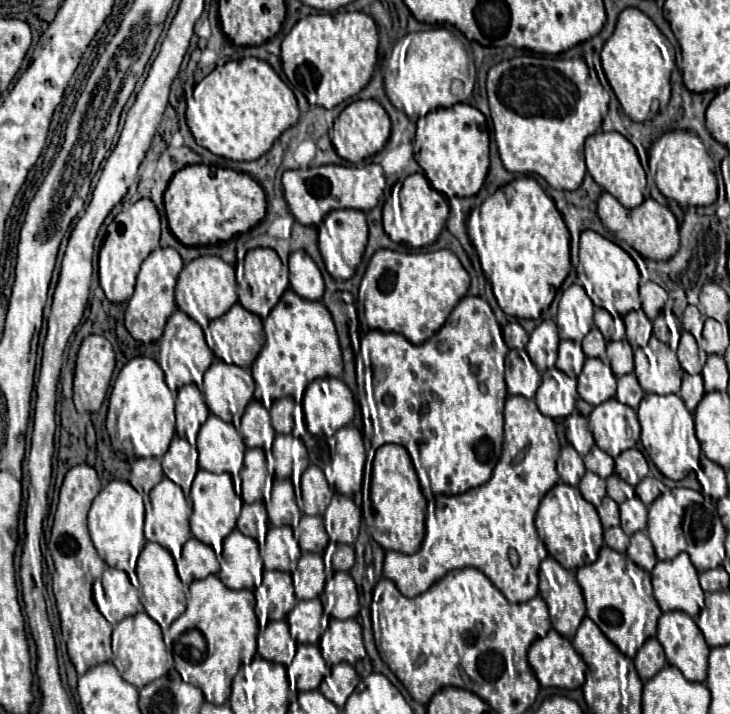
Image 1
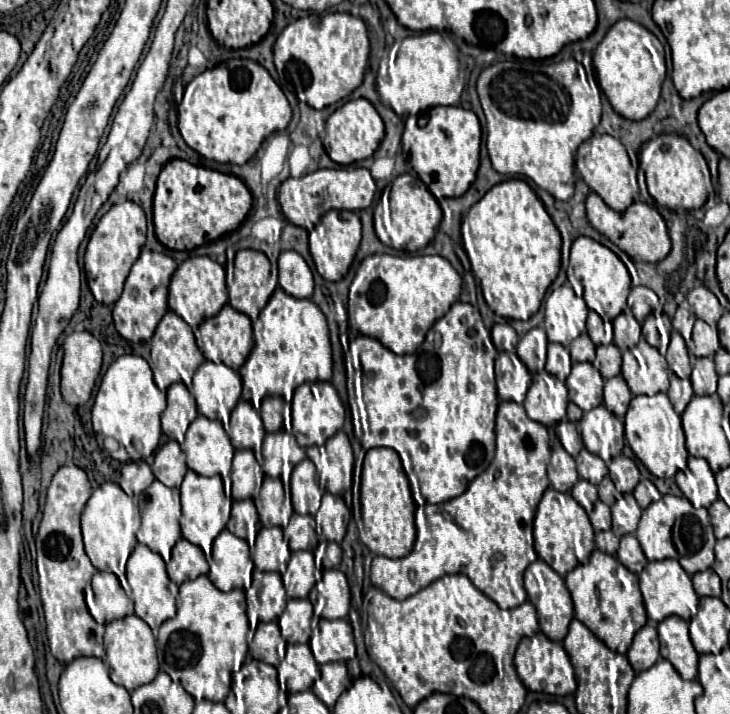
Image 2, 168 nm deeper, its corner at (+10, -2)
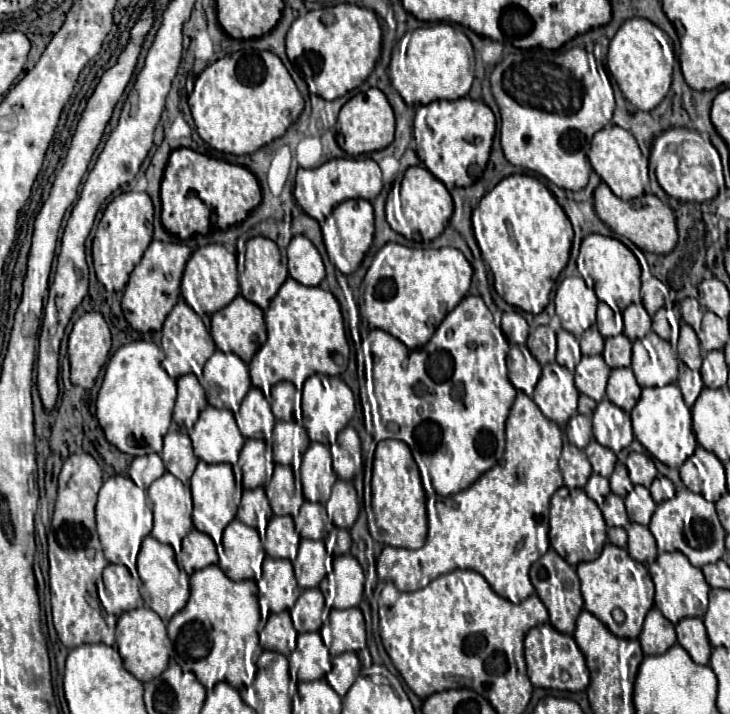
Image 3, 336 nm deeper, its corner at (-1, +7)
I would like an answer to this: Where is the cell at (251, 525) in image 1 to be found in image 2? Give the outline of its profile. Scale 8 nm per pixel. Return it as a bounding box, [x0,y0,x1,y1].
[226,500,259,550]

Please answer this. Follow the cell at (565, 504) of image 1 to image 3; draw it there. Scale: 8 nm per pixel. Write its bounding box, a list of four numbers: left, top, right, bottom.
[549,487,607,565]

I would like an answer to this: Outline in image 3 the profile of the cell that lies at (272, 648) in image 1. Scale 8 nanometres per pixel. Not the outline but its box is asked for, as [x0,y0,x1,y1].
[259,610,298,657]

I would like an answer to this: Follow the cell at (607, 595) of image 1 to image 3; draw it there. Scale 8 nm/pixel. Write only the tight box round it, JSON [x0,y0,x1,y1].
[577,543,655,639]

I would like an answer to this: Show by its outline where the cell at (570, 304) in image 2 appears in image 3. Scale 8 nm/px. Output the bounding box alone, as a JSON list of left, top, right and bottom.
[555,277,599,337]

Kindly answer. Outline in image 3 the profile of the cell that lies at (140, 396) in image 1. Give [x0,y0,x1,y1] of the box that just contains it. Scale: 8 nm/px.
[97,341,177,455]

